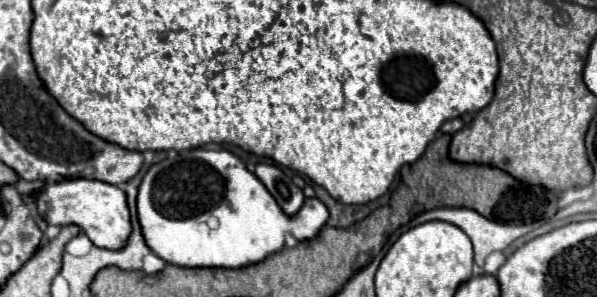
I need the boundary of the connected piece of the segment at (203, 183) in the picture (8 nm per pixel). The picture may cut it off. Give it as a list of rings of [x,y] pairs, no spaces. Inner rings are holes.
[[[194,148],[194,150],[182,150],[182,152],[176,152],[156,164],[152,164],[148,168],[148,172],[144,174],[142,178],[142,184],[138,188],[138,200],[136,200],[136,208],[138,208],[138,222],[140,222],[140,228],[142,228],[142,236],[144,236],[144,242],[146,246],[156,254],[160,256],[164,262],[168,264],[176,264],[176,266],[186,266],[186,268],[242,268],[242,266],[250,266],[250,264],[256,264],[260,260],[264,260],[266,256],[278,252],[282,246],[284,246],[284,234],[290,232],[296,240],[310,240],[318,234],[318,230],[326,224],[328,220],[328,210],[326,206],[318,200],[318,198],[306,198],[304,202],[304,210],[300,210],[300,214],[296,214],[296,218],[288,218],[280,206],[276,204],[276,200],[272,198],[272,194],[266,190],[266,186],[258,180],[256,174],[252,174],[246,164],[232,152],[228,150],[204,150],[204,148]]]

